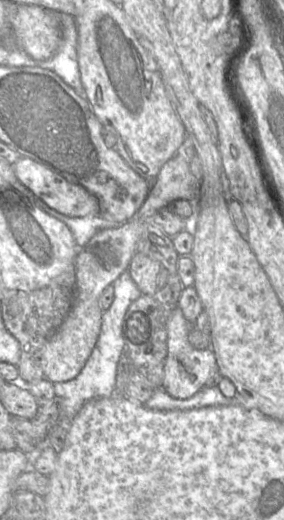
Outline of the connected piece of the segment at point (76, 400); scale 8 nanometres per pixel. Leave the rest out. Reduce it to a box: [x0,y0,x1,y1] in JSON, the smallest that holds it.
[53,270,141,422]

